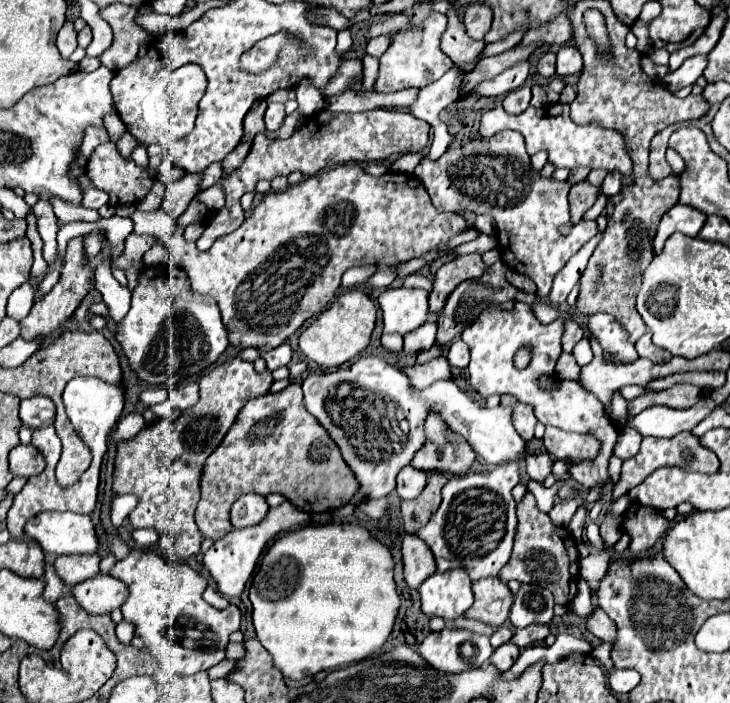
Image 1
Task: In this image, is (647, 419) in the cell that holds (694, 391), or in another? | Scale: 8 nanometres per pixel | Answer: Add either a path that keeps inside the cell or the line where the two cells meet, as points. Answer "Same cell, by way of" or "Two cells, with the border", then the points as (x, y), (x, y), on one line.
Two cells, with the border (629, 417), (634, 417), (642, 412), (642, 410), (655, 405), (686, 409), (697, 404), (703, 397)

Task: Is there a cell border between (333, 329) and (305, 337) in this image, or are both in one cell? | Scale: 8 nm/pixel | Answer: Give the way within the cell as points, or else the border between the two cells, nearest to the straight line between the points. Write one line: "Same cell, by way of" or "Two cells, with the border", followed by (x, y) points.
Same cell, by way of (319, 331)

